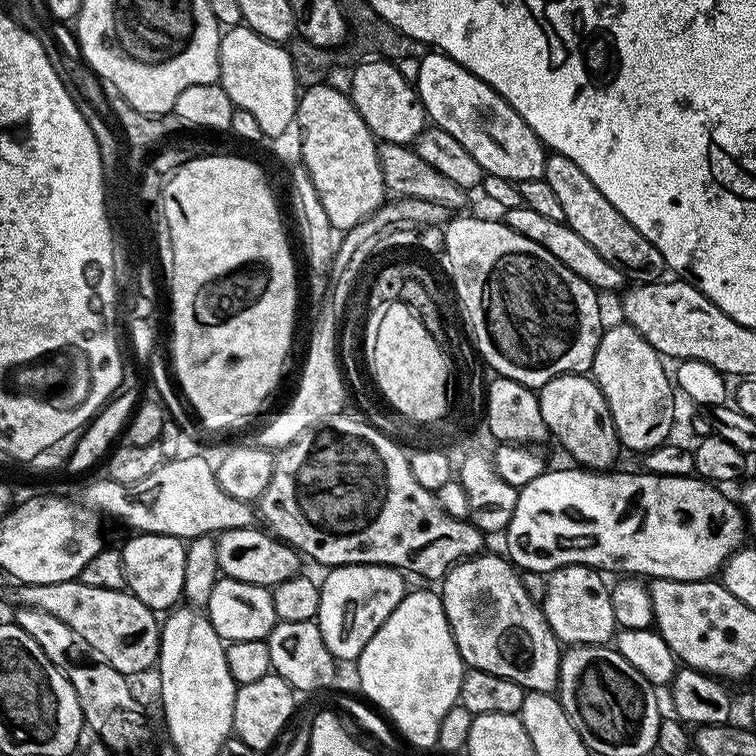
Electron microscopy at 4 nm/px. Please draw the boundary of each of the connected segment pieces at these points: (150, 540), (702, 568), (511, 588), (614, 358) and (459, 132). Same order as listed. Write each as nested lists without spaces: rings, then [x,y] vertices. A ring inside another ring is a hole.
[[[142,532],[129,535],[124,548],[119,549],[122,566],[126,570],[127,591],[153,612],[167,613],[181,603],[186,582],[185,541],[166,534]]]
[[[571,467],[546,470],[519,489],[518,502],[506,529],[506,556],[517,569],[551,574],[557,568],[584,564],[605,573],[635,574],[640,578],[707,580],[715,577],[732,553],[745,543],[746,521],[740,505],[735,499],[727,500],[719,487],[695,475],[653,476],[640,470],[635,476],[632,472]]]
[[[488,555],[471,556],[455,564],[438,588],[458,654],[468,668],[510,678],[530,692],[555,693],[562,645],[550,630],[543,607],[526,594],[520,572],[503,555]]]
[[[619,322],[613,328],[605,327],[600,333],[598,350],[594,354],[592,363],[591,377],[602,390],[606,398],[606,406],[610,406],[610,418],[614,418],[614,430],[620,439],[621,449],[637,454],[643,454],[654,450],[658,446],[669,443],[671,423],[674,417],[674,398],[672,391],[674,389],[673,381],[670,379],[670,372],[664,369],[665,361],[660,353],[655,352],[627,322]]]
[[[430,50],[425,56],[421,56],[415,68],[414,87],[420,95],[425,117],[435,127],[446,130],[450,138],[462,142],[462,146],[466,146],[467,152],[474,158],[474,162],[478,162],[485,174],[506,178],[517,185],[544,178],[545,145],[540,143],[534,130],[530,130],[528,123],[516,113],[514,106],[504,101],[489,84],[482,82],[482,78],[478,78],[439,50]]]

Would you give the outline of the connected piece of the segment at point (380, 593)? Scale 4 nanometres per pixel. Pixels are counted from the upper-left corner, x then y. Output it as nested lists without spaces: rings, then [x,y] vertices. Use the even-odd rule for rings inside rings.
[[[341,564],[327,569],[324,580],[319,581],[320,605],[316,623],[326,638],[326,646],[337,661],[355,662],[370,638],[394,614],[398,602],[406,595],[405,573],[399,568],[381,564]]]

